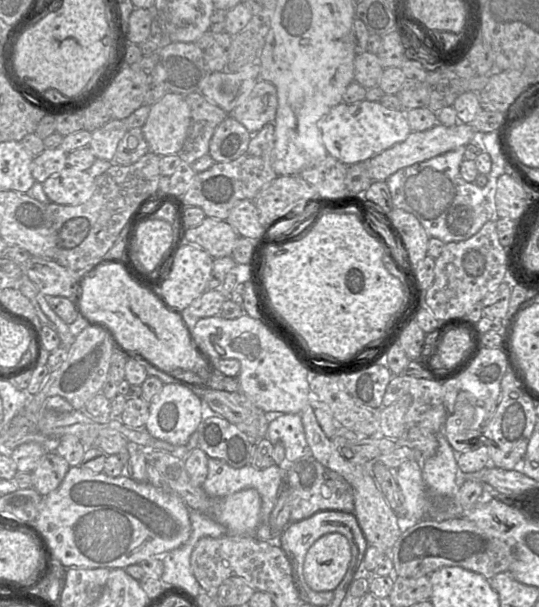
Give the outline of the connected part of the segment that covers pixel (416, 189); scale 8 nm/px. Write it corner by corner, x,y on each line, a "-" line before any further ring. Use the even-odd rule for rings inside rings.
465,147
433,157
429,160
402,168
392,174
385,182
390,190
393,207
412,214
420,222
430,238
437,238
444,243
464,241
475,235
488,221
497,221
495,194
497,180
503,174
505,163
496,153
496,163
492,161
487,188
466,182
460,174
460,165
464,160

